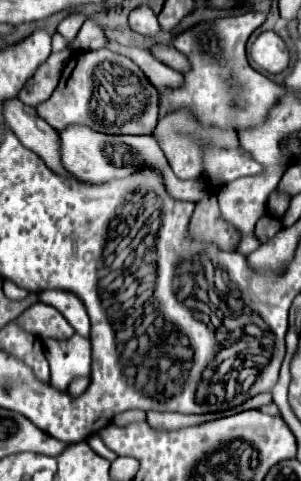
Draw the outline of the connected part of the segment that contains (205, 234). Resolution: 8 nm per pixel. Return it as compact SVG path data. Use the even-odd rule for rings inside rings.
M210 192L196 204L190 222L190 236L202 242L216 242L222 250L236 250L242 234L232 224L222 220L216 192Z

